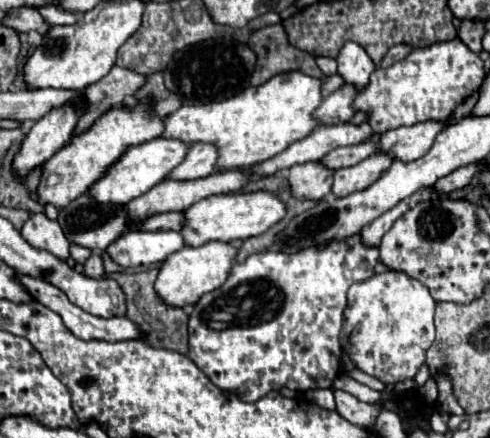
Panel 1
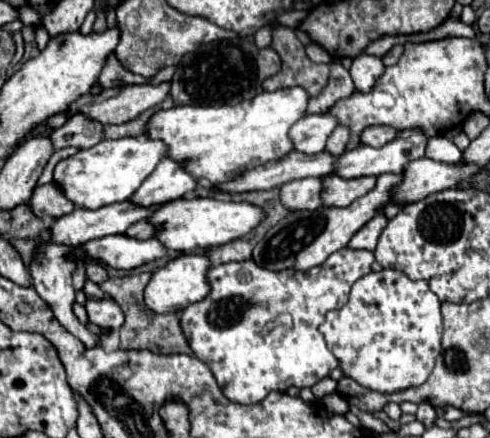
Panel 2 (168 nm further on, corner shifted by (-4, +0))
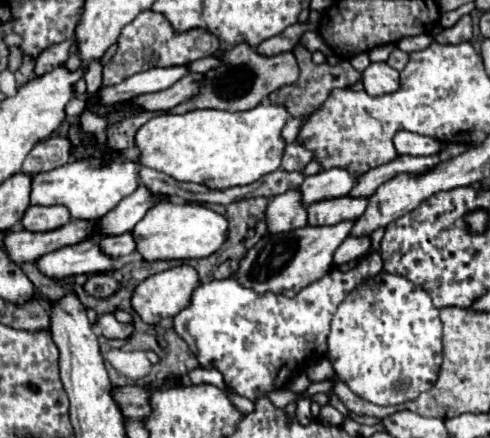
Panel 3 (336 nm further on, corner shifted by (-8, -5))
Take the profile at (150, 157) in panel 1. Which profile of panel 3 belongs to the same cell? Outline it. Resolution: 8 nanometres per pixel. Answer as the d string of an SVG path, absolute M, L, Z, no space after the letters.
M108 152L104 156L88 156L82 160L70 160L68 164L50 172L32 176L32 204L50 206L62 204L76 220L96 220L114 210L122 198L132 194L140 186L140 156L126 156L124 152Z

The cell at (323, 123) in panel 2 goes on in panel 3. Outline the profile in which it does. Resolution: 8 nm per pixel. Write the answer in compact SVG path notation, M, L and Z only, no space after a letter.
M290 142L286 146L286 152L284 152L284 160L282 160L282 168L284 170L298 170L302 172L304 166L308 162L314 160L314 152L304 148L300 142Z

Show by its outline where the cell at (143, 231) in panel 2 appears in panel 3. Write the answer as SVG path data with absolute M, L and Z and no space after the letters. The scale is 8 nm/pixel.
M130 232L120 234L120 236L106 236L104 240L100 240L100 248L104 248L104 252L108 252L108 256L124 256L124 254L132 254L136 250L136 242L134 236Z

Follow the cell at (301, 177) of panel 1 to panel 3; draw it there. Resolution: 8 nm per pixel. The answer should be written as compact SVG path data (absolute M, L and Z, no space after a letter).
M288 190L274 196L268 204L268 232L288 232L308 224L308 212L300 190Z

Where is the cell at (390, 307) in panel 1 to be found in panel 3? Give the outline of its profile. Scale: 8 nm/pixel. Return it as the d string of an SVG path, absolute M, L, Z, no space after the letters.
M380 274L364 284L358 284L340 304L332 316L330 334L328 334L328 356L326 356L336 376L348 384L352 392L360 398L378 404L378 406L396 406L408 400L414 400L422 392L430 390L438 378L442 364L442 322L438 308L432 304L428 292L418 284L410 282L400 274Z

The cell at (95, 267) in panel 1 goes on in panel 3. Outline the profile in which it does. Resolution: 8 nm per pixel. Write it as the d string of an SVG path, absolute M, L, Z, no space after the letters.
M92 274L92 276L88 276L88 280L84 284L84 290L90 296L104 298L104 296L112 296L112 292L116 292L118 286L120 284L110 274Z

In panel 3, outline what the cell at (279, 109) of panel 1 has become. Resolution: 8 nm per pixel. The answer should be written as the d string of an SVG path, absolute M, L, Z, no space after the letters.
M262 102L246 112L220 112L220 110L192 110L186 114L158 114L150 118L136 132L136 148L140 150L140 160L144 166L156 168L174 180L196 182L214 190L224 190L232 186L244 186L260 180L262 176L280 168L286 140L282 138L282 128L286 126L290 114L286 106Z

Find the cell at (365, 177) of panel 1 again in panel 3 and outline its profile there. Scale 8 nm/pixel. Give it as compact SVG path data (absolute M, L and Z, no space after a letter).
M340 196L330 200L320 200L308 206L308 224L338 224L340 220L356 220L364 214L368 206L368 198Z

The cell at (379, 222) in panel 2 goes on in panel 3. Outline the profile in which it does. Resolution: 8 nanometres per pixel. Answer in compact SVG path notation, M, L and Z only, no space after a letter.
M348 236L344 244L336 250L334 264L346 264L358 260L370 252L370 236Z

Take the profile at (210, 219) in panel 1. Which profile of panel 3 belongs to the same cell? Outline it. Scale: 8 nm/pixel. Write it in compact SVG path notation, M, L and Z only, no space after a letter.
M160 202L134 226L136 250L144 260L192 260L220 250L228 238L228 218L198 202Z

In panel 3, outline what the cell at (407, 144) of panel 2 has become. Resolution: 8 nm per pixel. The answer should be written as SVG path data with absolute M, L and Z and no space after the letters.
M330 168L316 176L306 176L300 192L304 192L304 204L312 204L316 200L348 196L350 190L358 184L360 176L350 174L346 168Z

